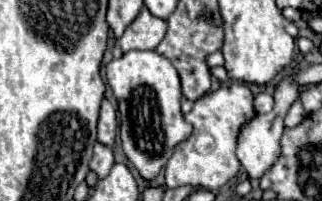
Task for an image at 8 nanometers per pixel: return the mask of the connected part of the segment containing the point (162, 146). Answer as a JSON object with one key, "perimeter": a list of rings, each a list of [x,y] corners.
{"perimeter":[[[131,50],[119,60],[111,60],[105,68],[107,82],[119,102],[119,138],[123,154],[147,182],[159,176],[161,168],[173,156],[177,144],[185,142],[193,126],[183,120],[181,84],[175,66],[153,50]]]}

